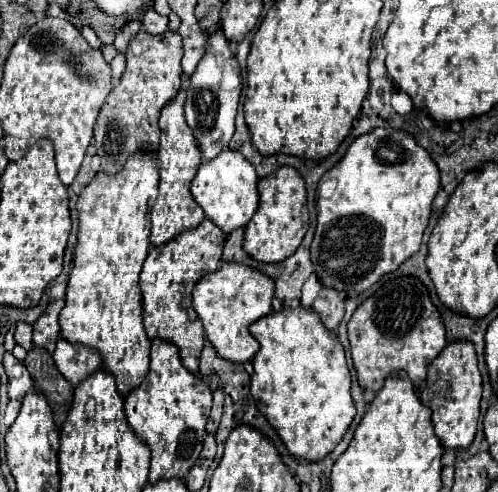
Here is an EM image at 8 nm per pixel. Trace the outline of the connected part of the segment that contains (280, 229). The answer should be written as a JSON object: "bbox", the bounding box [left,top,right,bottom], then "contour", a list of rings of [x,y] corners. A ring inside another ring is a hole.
{"bbox":[244,167,308,263],"contour":[[[280,167],[276,173],[260,179],[258,183],[260,207],[244,229],[244,251],[264,263],[280,263],[294,255],[302,237],[308,229],[308,207],[306,207],[306,185],[294,167]]]}

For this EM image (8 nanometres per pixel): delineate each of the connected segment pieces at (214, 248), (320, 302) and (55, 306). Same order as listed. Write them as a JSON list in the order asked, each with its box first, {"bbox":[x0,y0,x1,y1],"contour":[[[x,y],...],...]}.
[{"bbox":[140,221,224,375],"contour":[[[202,221],[200,227],[184,231],[184,235],[178,235],[170,243],[152,247],[140,273],[144,329],[148,339],[162,339],[176,345],[182,365],[186,369],[192,369],[194,375],[198,373],[204,331],[200,319],[196,317],[196,311],[192,309],[192,289],[202,277],[214,273],[220,267],[224,239],[224,233],[216,225],[212,225],[212,221]]]},{"bbox":[312,287,344,331],"contour":[[[322,287],[314,305],[312,305],[312,309],[318,313],[324,327],[328,331],[334,331],[344,317],[344,299],[338,297],[338,293],[334,289],[324,289]]]},{"bbox":[34,301,64,353],"contour":[[[54,301],[46,307],[46,311],[40,315],[40,319],[34,323],[34,347],[48,349],[48,353],[54,353],[56,341],[60,337],[60,327],[58,327],[58,313],[64,307],[64,301]]]}]

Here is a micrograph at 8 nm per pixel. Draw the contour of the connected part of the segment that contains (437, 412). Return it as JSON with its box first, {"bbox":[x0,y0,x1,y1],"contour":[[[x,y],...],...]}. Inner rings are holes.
{"bbox":[420,341,482,449],"contour":[[[468,341],[448,343],[428,367],[428,379],[420,387],[420,401],[432,411],[434,433],[444,449],[468,449],[476,435],[480,417],[482,375],[478,371],[474,345]]]}

